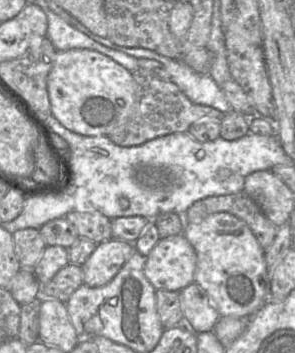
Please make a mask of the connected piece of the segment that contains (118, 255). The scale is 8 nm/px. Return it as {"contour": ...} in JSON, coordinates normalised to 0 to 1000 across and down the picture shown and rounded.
{"contour":[[[369,677],[329,688],[322,708],[275,751],[281,802],[302,813],[366,805],[458,711],[454,688]]]}

